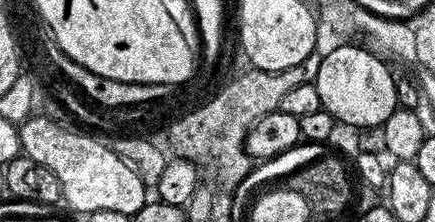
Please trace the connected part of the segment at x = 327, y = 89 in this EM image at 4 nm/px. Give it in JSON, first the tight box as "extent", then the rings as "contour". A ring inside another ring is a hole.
{"extent":[315,47,398,129],"contour":[[[337,47],[334,51],[324,52],[319,73],[315,80],[319,89],[319,97],[324,110],[330,111],[334,120],[350,123],[353,129],[363,127],[380,127],[391,117],[393,111],[398,110],[396,101],[395,75],[385,68],[384,58],[376,59],[372,50],[364,51],[361,47]]]}

